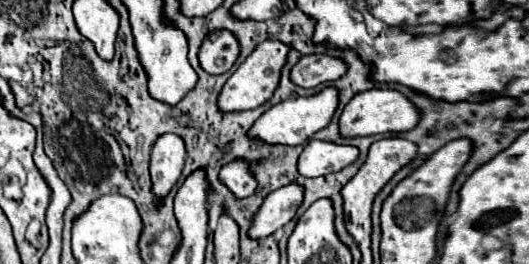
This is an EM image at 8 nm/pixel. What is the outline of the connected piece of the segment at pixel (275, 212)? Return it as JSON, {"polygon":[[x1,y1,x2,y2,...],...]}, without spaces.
{"polygon":[[295,183,269,193,263,199,259,211,253,215,247,235,251,239,265,239,273,235,277,229,281,229,295,217,295,211,301,205,301,201,303,201,301,187,297,187]]}

